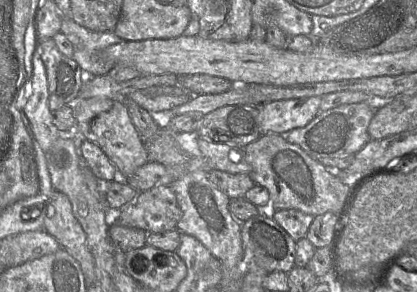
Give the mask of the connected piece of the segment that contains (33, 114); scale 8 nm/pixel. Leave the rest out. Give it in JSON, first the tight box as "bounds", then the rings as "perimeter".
{"bounds":[24,47,61,153],"perimeter":[[[39,47],[32,57],[33,75],[31,94],[24,106],[37,142],[44,153],[61,136],[61,132],[52,122],[52,111],[48,106],[48,82],[45,65],[41,59]]]}

